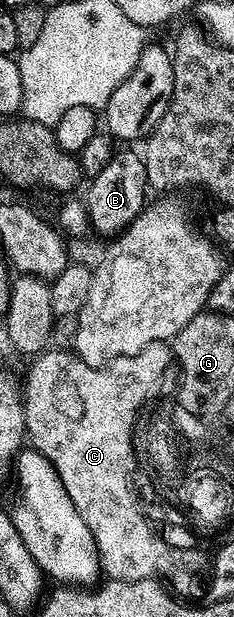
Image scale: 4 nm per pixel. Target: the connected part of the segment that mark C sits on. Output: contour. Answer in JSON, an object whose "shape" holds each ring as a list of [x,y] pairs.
{"shape":[[[155,342],[134,356],[115,358],[102,367],[88,366],[71,353],[55,354],[54,350],[49,348],[43,354],[35,355],[31,359],[28,379],[22,382],[27,441],[31,449],[50,460],[62,480],[62,488],[66,488],[66,496],[74,500],[78,516],[86,520],[86,528],[90,528],[90,536],[94,536],[98,548],[103,573],[109,579],[127,582],[153,577],[157,573],[156,542],[152,542],[152,534],[144,530],[144,522],[140,522],[140,514],[136,514],[128,490],[128,466],[132,466],[132,456],[128,454],[128,430],[132,424],[132,410],[140,406],[140,398],[151,399],[165,381],[172,365],[172,347],[168,342]]]}

